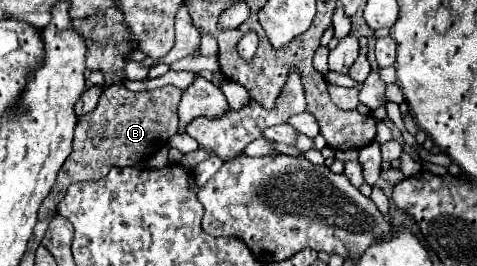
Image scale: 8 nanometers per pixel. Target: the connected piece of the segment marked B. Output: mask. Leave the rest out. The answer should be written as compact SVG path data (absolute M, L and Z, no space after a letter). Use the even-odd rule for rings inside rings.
M112 84L104 88L98 106L80 116L74 130L74 150L68 160L62 164L56 184L52 186L48 198L44 198L38 218L48 218L56 210L58 202L64 198L64 192L72 182L82 180L100 180L108 174L112 166L134 166L148 160L160 148L168 144L168 138L178 132L178 102L182 90L176 86L162 86L156 90L132 92L124 84Z

